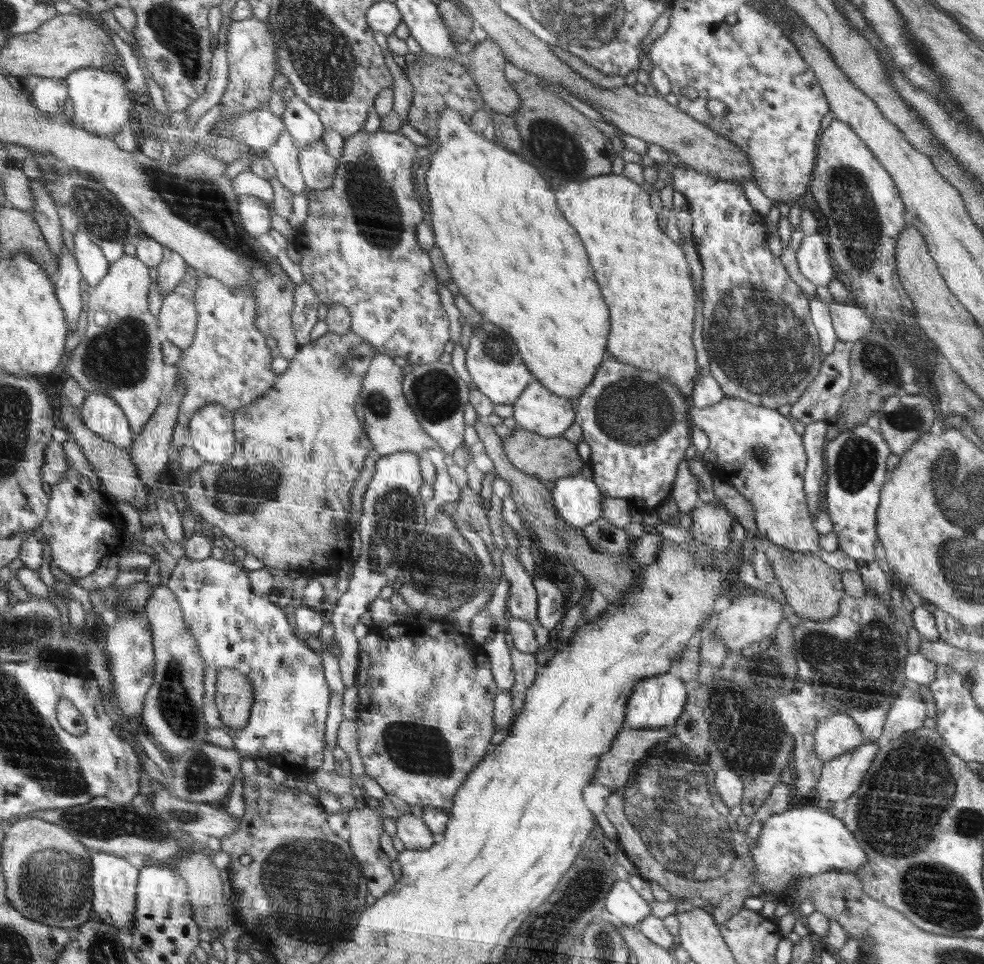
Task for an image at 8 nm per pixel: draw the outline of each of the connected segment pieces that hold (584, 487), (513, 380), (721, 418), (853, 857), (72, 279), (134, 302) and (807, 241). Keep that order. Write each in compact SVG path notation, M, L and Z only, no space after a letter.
M581 474L555 481L553 505L568 526L584 527L602 517L604 499L599 485Z
M483 319L477 324L469 338L466 348L466 370L470 374L471 382L476 384L479 392L485 394L496 404L512 404L526 390L532 382L531 369L524 364L522 354L518 354L517 344L514 344L511 334L502 330L497 324Z
M724 397L720 402L706 408L692 407L692 424L701 428L709 438L709 449L716 454L717 465L713 468L712 477L732 484L744 498L751 500L755 509L755 520L760 538L772 541L786 549L798 553L811 553L824 558L838 571L858 570L856 562L850 556L826 552L818 544L818 532L812 526L806 499L806 454L800 434L790 428L790 420L764 405L755 405L736 397Z
M829 806L791 807L786 812L774 814L762 822L760 837L751 843L750 849L761 896L777 901L776 894L780 894L794 876L819 875L831 869L854 873L869 862L864 848L852 836L844 821L834 817L830 809Z
M66 247L61 257L61 266L59 278L57 280L58 295L64 310L67 312L70 332L77 332L80 328L80 316L84 312L86 301L82 298L82 282L84 282L84 273L77 255L73 256L72 252Z
M128 253L111 263L104 280L90 290L88 328L83 343L66 367L88 393L107 392L122 405L136 437L151 422L165 398L165 336L158 316L150 312L150 290L154 284L150 267L140 257Z
M816 233L805 236L796 251L800 272L816 286L828 286L828 282L834 278L828 251L826 242Z

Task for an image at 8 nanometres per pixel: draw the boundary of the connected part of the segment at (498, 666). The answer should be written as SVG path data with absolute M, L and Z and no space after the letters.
M497 630L482 650L485 650L491 673L494 676L496 687L500 690L512 691L515 681L513 673L513 664L511 661L509 647L504 641L505 630Z

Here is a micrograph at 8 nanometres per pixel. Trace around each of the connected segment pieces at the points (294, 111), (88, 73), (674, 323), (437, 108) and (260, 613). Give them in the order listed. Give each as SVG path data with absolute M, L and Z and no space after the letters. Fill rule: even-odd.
M297 95L292 96L286 102L286 110L284 110L282 119L284 119L285 129L299 152L308 148L312 142L322 140L324 126L319 120L318 114Z
M89 67L72 74L66 82L70 86L76 114L82 120L80 124L89 132L114 139L130 123L137 100L126 87L127 80L120 73Z
M610 173L566 184L556 189L556 200L566 221L580 234L598 284L604 284L604 300L608 300L608 308L612 308L612 358L624 360L626 364L632 362L644 370L662 372L664 378L690 397L695 390L694 376L698 374L692 346L696 300L690 268L682 248L656 226L658 216L650 208L648 194L627 176Z
M409 52L404 57L406 66L400 67L400 70L406 73L406 78L414 90L409 114L405 120L423 136L436 138L438 115L445 109L455 109L464 120L472 119L478 110L483 109L485 103L480 97L476 84L458 61L439 59L426 53Z
M185 557L174 570L169 588L179 597L183 606L188 629L196 637L202 656L207 664L205 686L206 720L210 728L226 729L233 737L237 749L246 757L259 757L271 766L278 766L296 777L309 776L322 765L325 722L331 701L330 690L324 676L320 652L306 646L305 642L292 636L292 626L288 624L284 612L272 604L268 598L252 594L248 582L248 571L239 559L192 560ZM223 668L233 668L244 673L254 689L254 704L244 728L235 729L228 726L222 718L217 704L217 689Z

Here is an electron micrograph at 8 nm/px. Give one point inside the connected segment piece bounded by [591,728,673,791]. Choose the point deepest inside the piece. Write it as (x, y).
(616, 768)

